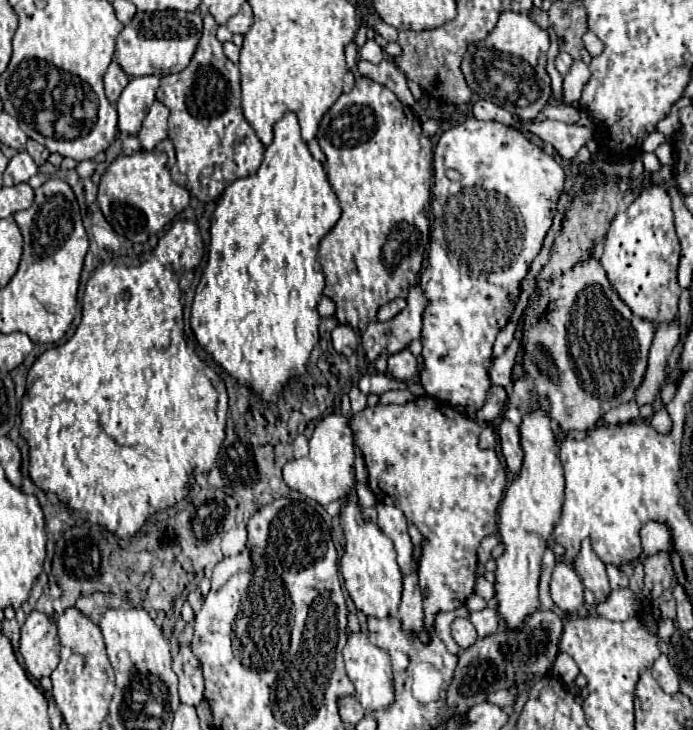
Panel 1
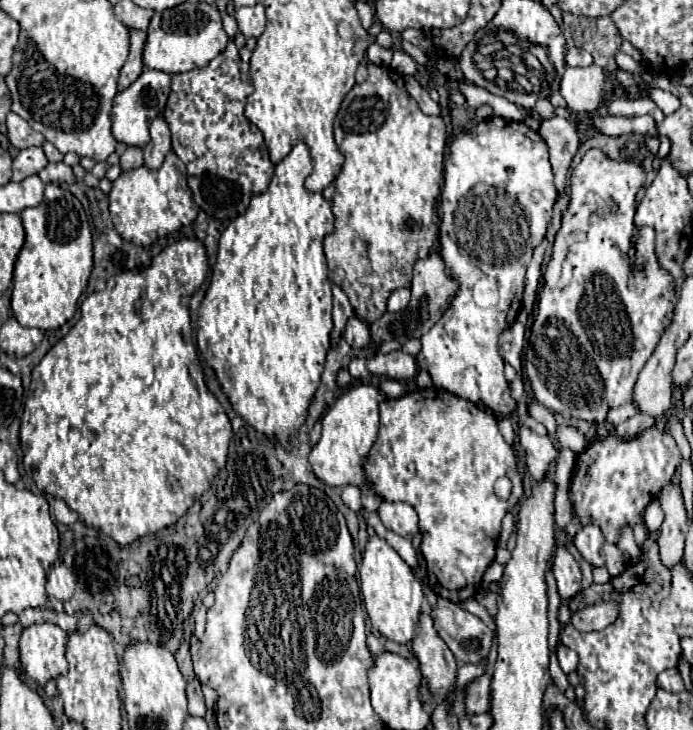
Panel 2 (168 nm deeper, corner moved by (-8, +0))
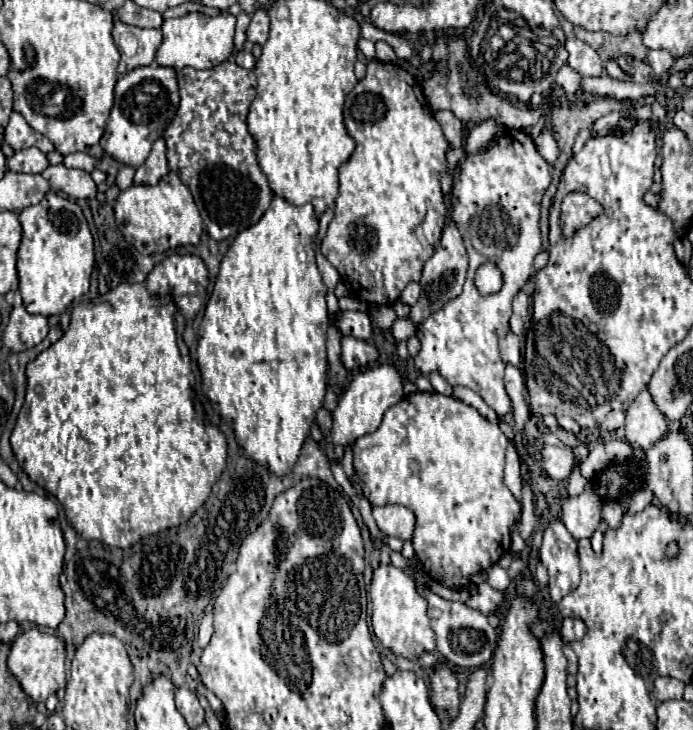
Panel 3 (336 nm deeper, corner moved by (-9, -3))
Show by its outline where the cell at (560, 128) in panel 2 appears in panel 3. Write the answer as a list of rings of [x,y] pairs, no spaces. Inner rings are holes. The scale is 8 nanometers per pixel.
[[[542,130],[540,136],[534,140],[536,144],[536,150],[540,152],[540,156],[546,160],[546,162],[556,162],[558,158],[558,146],[556,146],[556,140],[552,136],[550,130]]]

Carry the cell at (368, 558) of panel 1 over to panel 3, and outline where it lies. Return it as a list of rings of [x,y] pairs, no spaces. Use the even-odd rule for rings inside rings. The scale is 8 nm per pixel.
[[[380,564],[372,576],[370,600],[372,600],[372,630],[384,648],[408,660],[416,660],[418,656],[436,650],[436,638],[430,628],[430,620],[426,616],[426,600],[418,594],[418,584],[404,570],[392,564],[388,566]]]

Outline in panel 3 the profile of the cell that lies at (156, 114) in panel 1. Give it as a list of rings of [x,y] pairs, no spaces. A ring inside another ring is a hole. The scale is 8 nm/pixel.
[[[160,138],[154,142],[152,152],[146,158],[146,162],[140,168],[136,168],[134,184],[158,184],[166,174],[168,174],[166,142]]]

